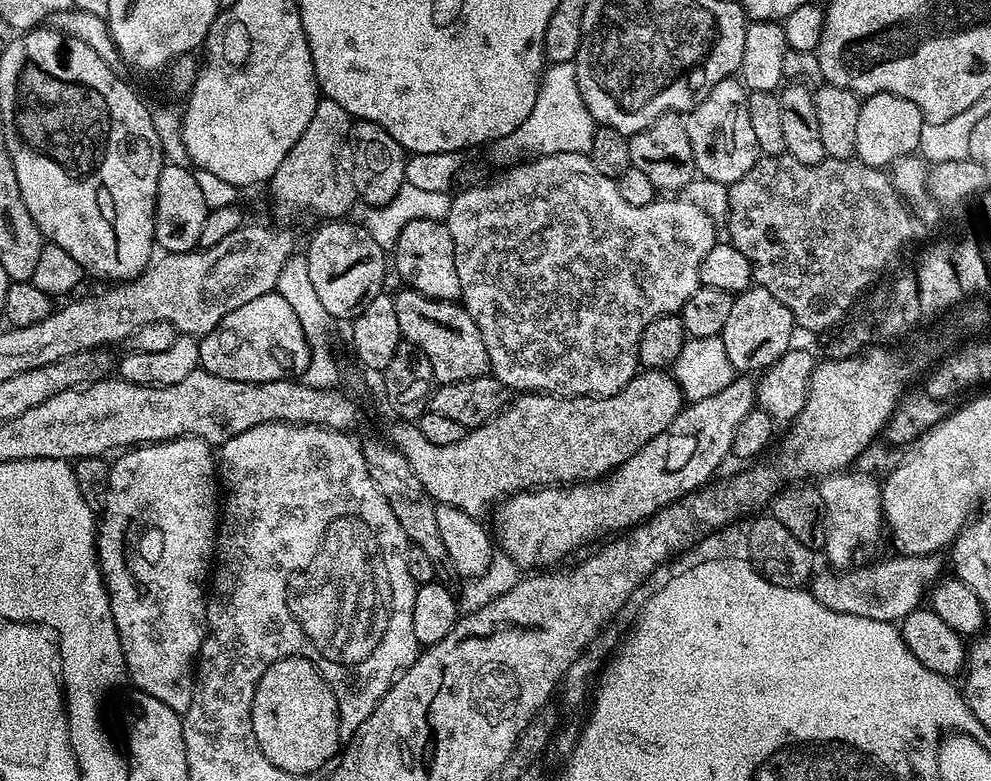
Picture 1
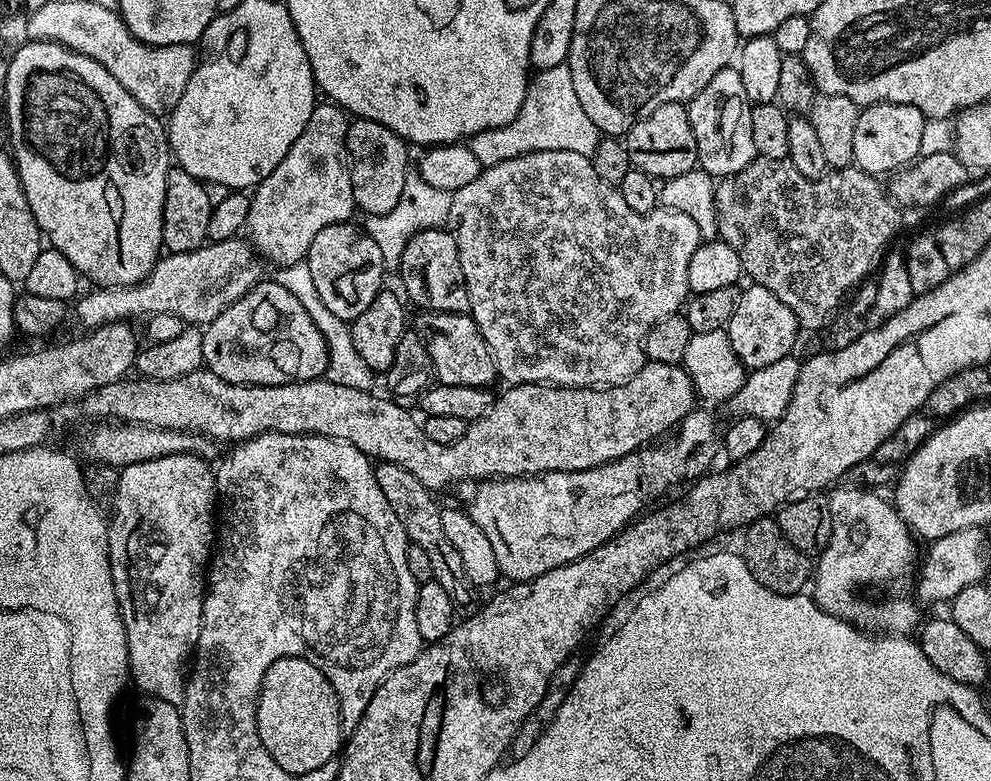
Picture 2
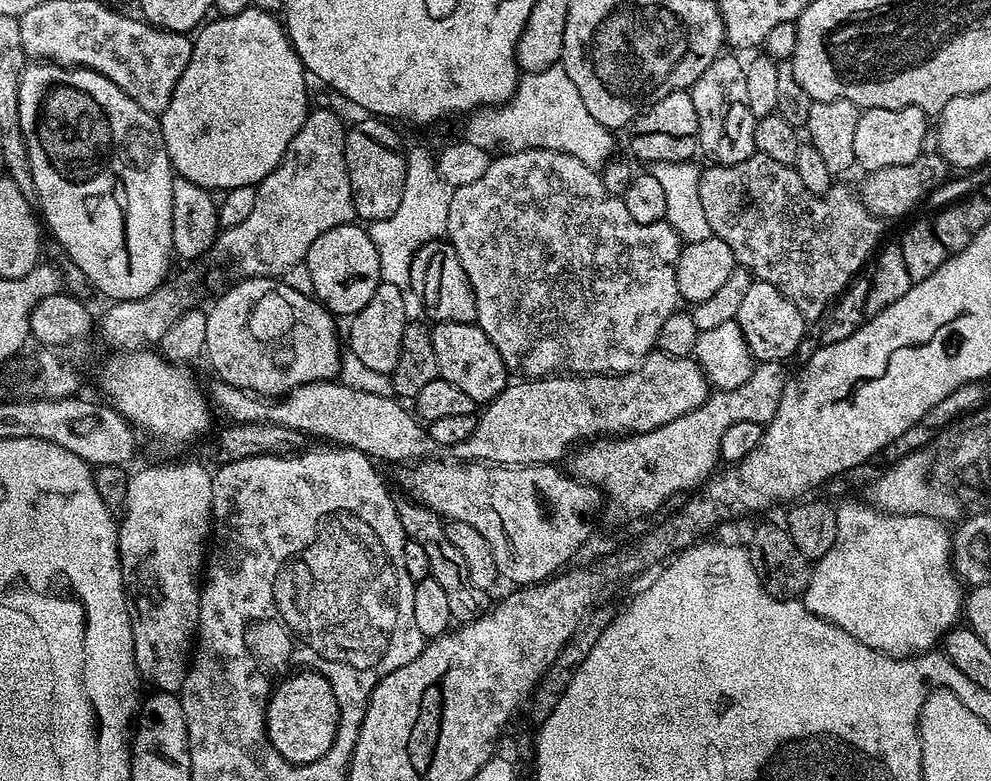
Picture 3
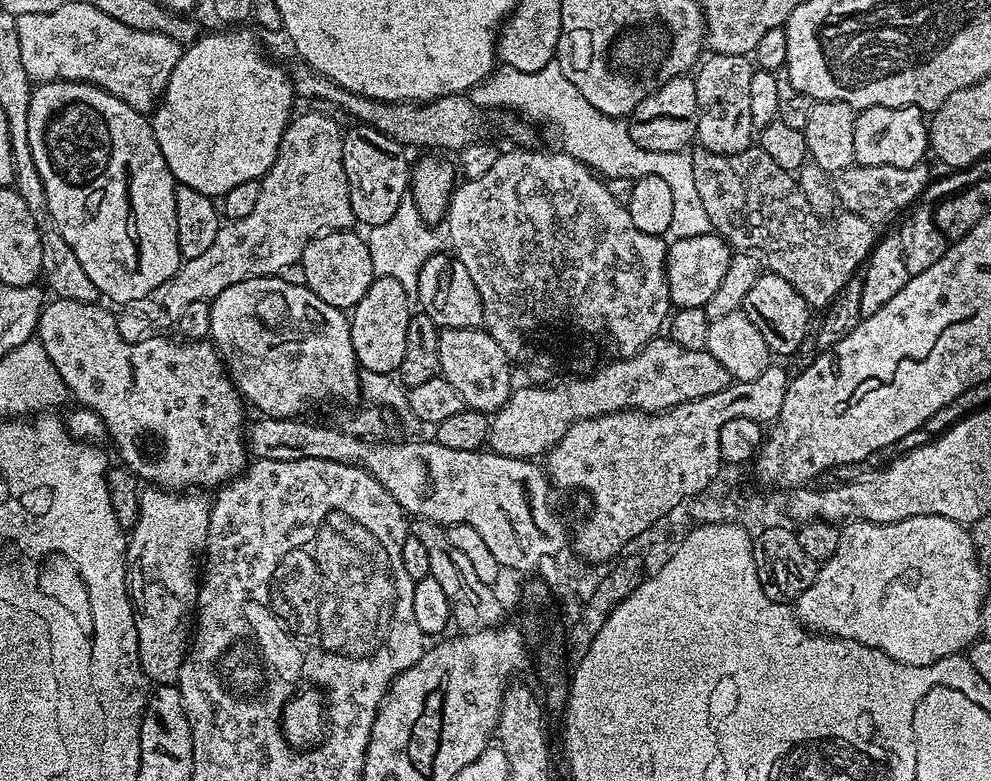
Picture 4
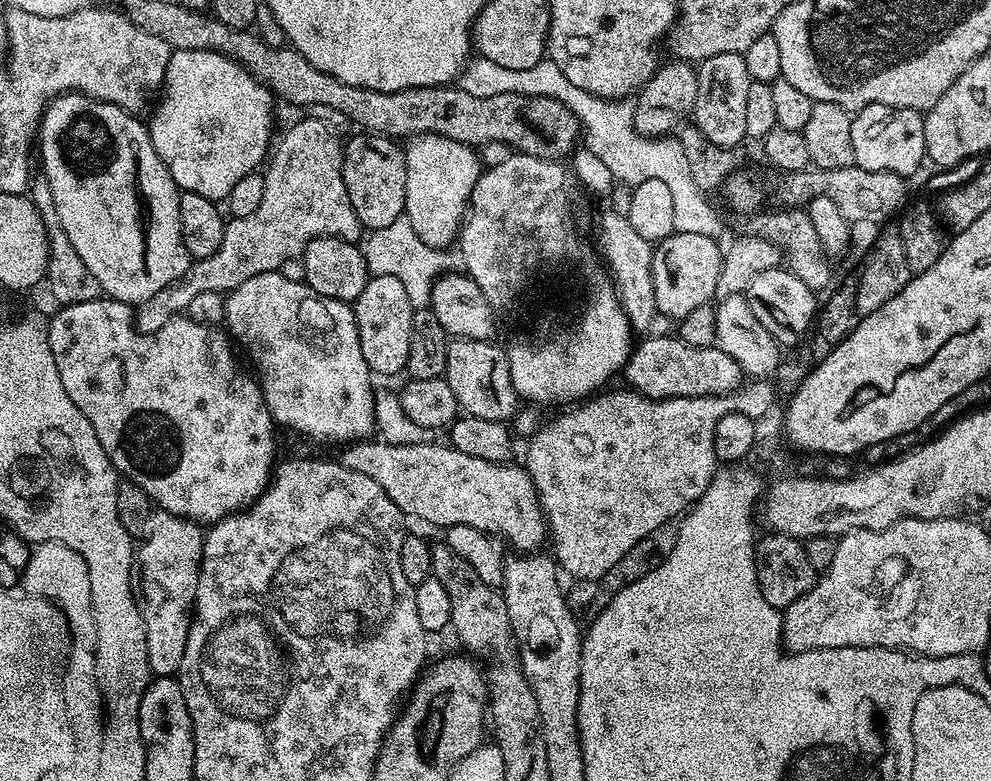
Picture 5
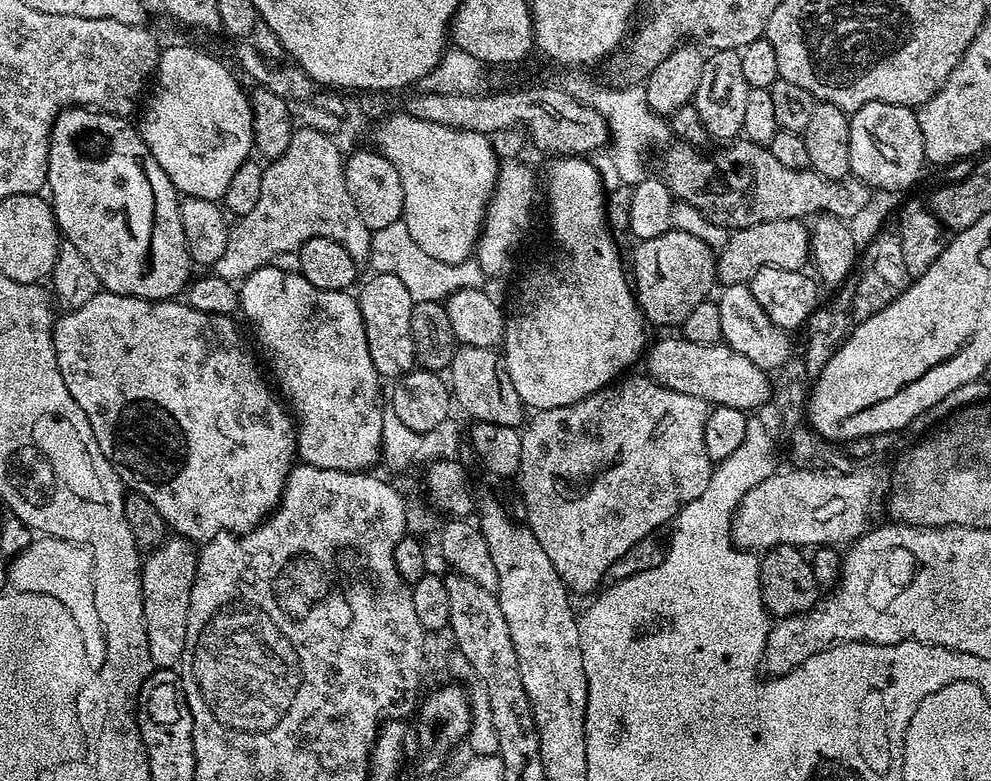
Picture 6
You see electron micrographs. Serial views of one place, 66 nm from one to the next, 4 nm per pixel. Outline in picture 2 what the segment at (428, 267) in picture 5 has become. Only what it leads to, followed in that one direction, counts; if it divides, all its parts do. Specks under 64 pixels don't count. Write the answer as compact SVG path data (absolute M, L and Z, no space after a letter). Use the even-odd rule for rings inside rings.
M410 170L406 183L402 186L402 195L394 209L390 210L389 214L364 216L362 227L377 243L385 265L396 266L399 265L406 244L418 231L441 228L448 224L451 206L453 206L452 193L427 185L419 171Z

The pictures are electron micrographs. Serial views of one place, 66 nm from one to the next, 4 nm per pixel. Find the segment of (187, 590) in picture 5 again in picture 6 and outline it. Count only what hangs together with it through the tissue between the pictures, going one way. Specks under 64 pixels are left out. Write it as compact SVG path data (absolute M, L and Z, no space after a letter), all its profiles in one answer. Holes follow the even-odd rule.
M169 538L162 546L143 557L140 570L146 638L150 642L150 658L156 668L175 669L186 646L186 622L190 614L190 590L196 577L197 549L193 541Z

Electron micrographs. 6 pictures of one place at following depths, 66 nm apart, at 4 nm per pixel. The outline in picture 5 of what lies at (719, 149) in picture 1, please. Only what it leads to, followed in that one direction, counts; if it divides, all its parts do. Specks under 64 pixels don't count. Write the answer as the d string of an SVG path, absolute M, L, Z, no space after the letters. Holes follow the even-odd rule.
M739 52L730 54L714 54L714 58L699 61L698 98L694 109L694 123L714 146L722 146L733 150L746 140L746 97L752 85L750 74L746 70L746 62Z

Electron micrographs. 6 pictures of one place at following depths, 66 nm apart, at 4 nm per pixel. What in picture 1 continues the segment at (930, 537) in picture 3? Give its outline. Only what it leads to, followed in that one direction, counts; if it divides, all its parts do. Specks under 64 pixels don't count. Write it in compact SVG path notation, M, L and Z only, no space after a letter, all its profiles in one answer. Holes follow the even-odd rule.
M854 470L833 472L825 476L818 484L824 503L824 521L826 522L826 542L822 555L829 560L836 570L847 570L853 567L852 555L856 544L865 544L872 548L886 532L884 507L880 501L881 485L869 476L859 476Z

